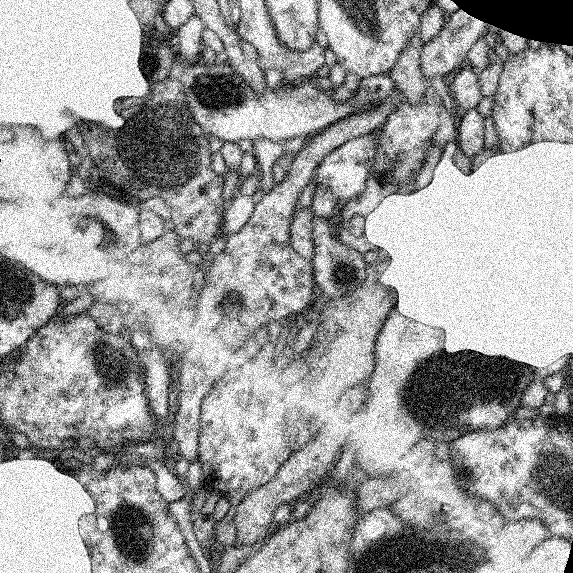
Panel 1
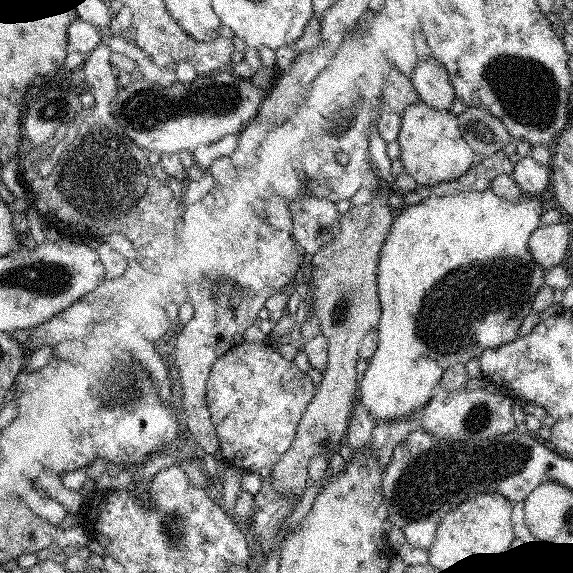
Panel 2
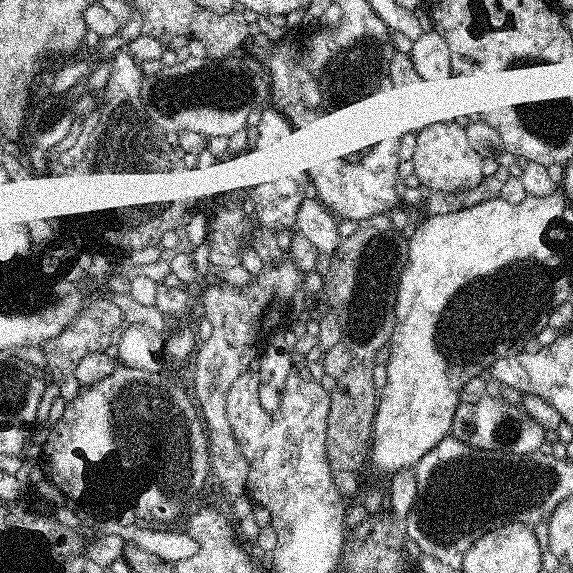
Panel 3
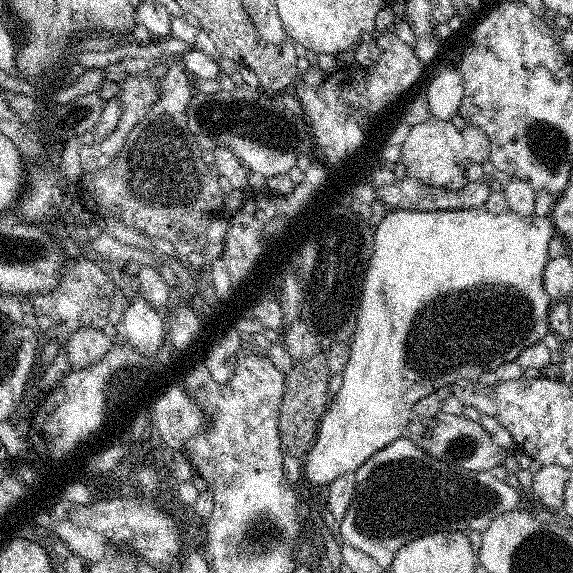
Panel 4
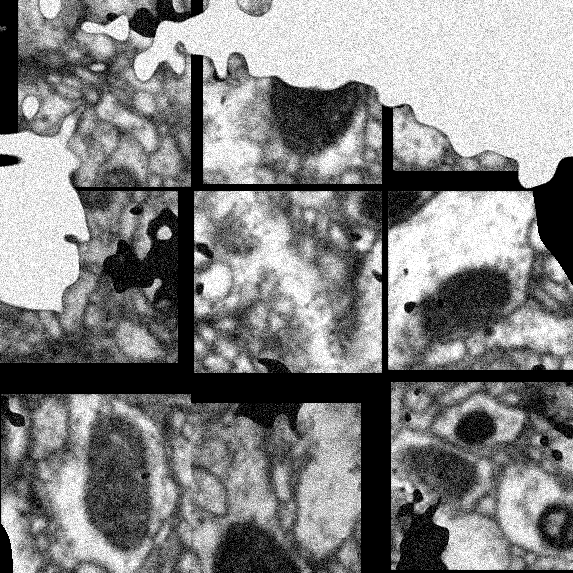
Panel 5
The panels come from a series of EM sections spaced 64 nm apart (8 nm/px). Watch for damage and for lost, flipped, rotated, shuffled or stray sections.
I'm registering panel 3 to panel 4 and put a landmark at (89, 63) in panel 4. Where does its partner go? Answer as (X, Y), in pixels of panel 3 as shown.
(50, 74)

